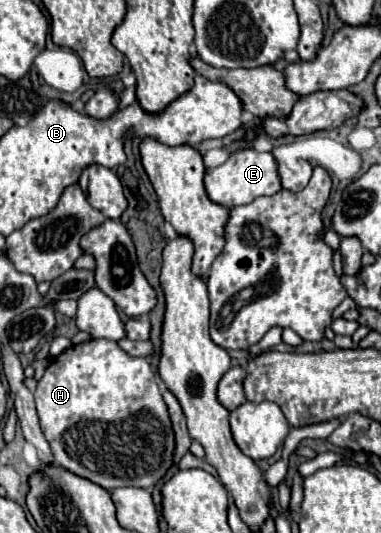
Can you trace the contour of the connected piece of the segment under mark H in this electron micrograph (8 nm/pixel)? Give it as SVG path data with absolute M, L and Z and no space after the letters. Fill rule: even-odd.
M113 340L75 344L53 358L37 384L35 404L41 430L51 446L55 462L109 492L125 486L153 490L173 466L175 434L155 374L147 358L131 358Z

